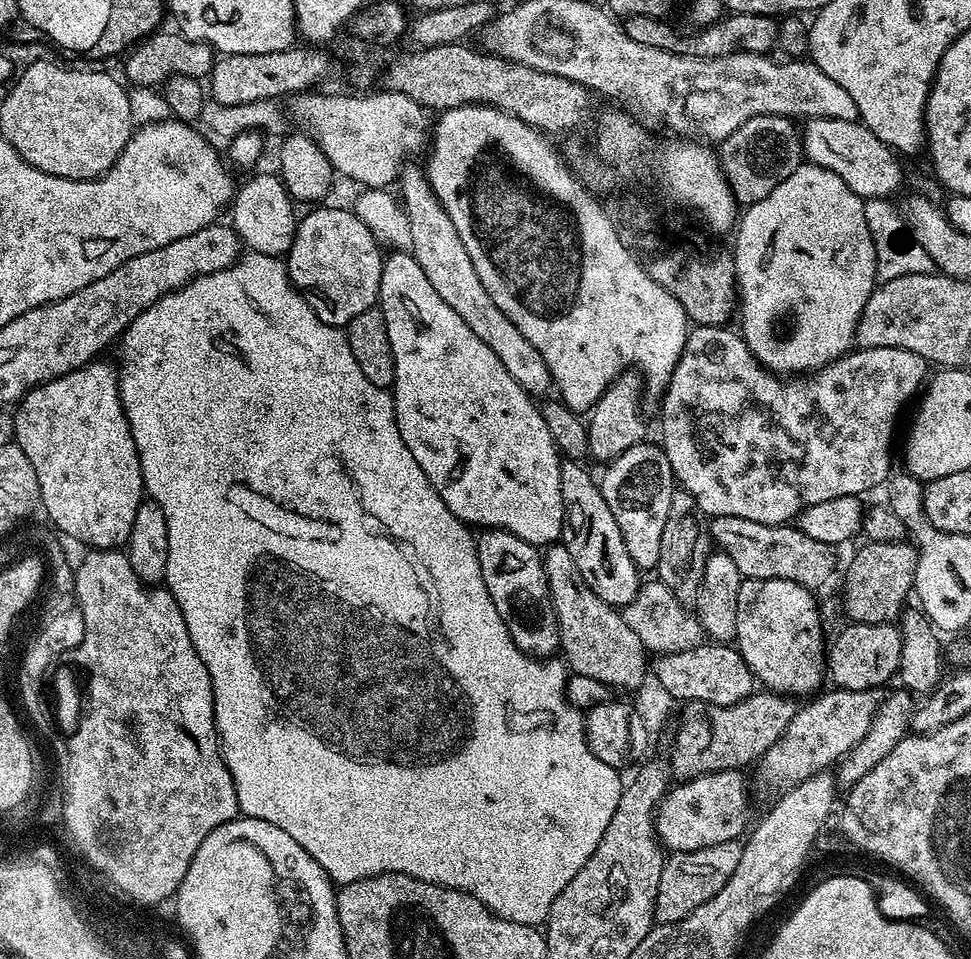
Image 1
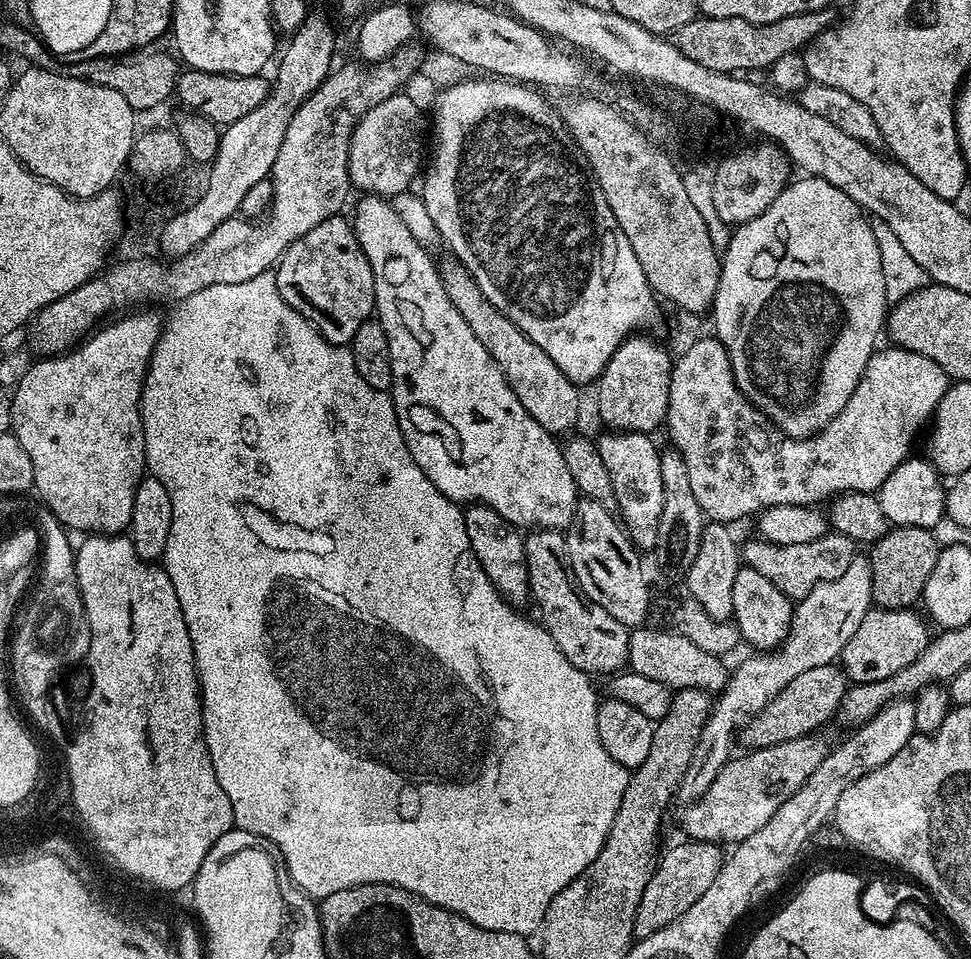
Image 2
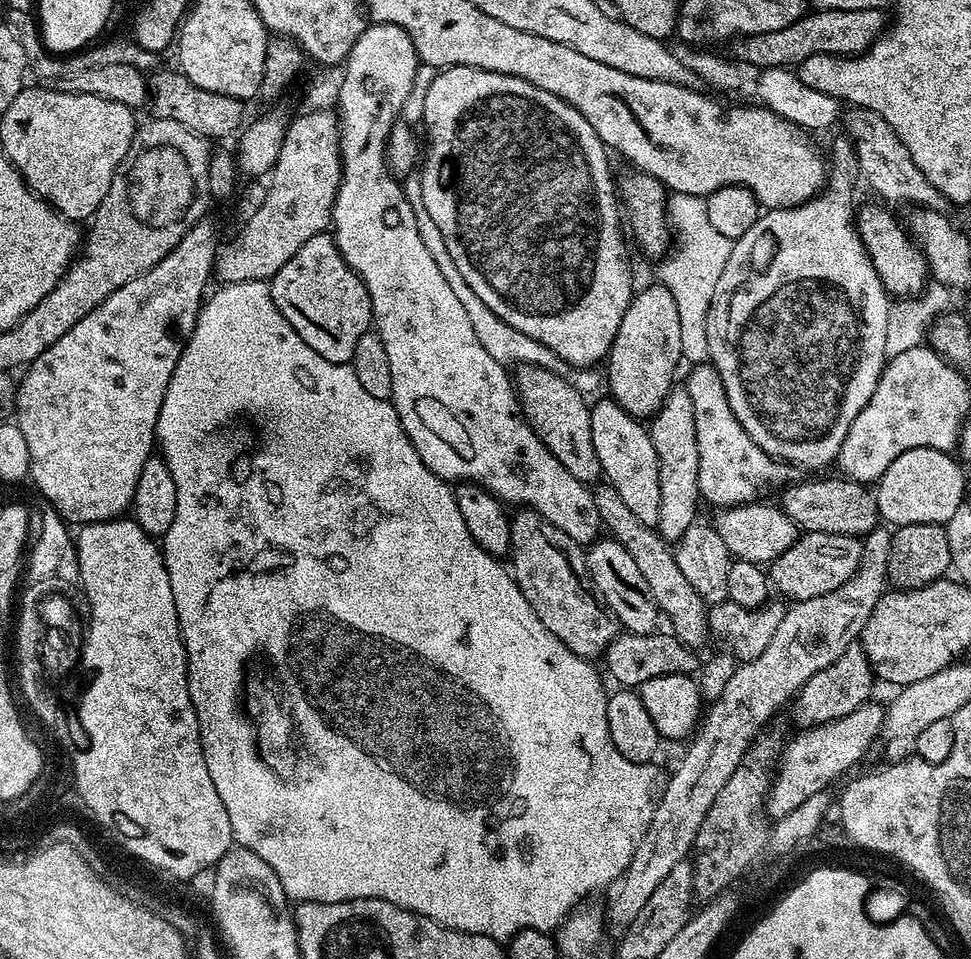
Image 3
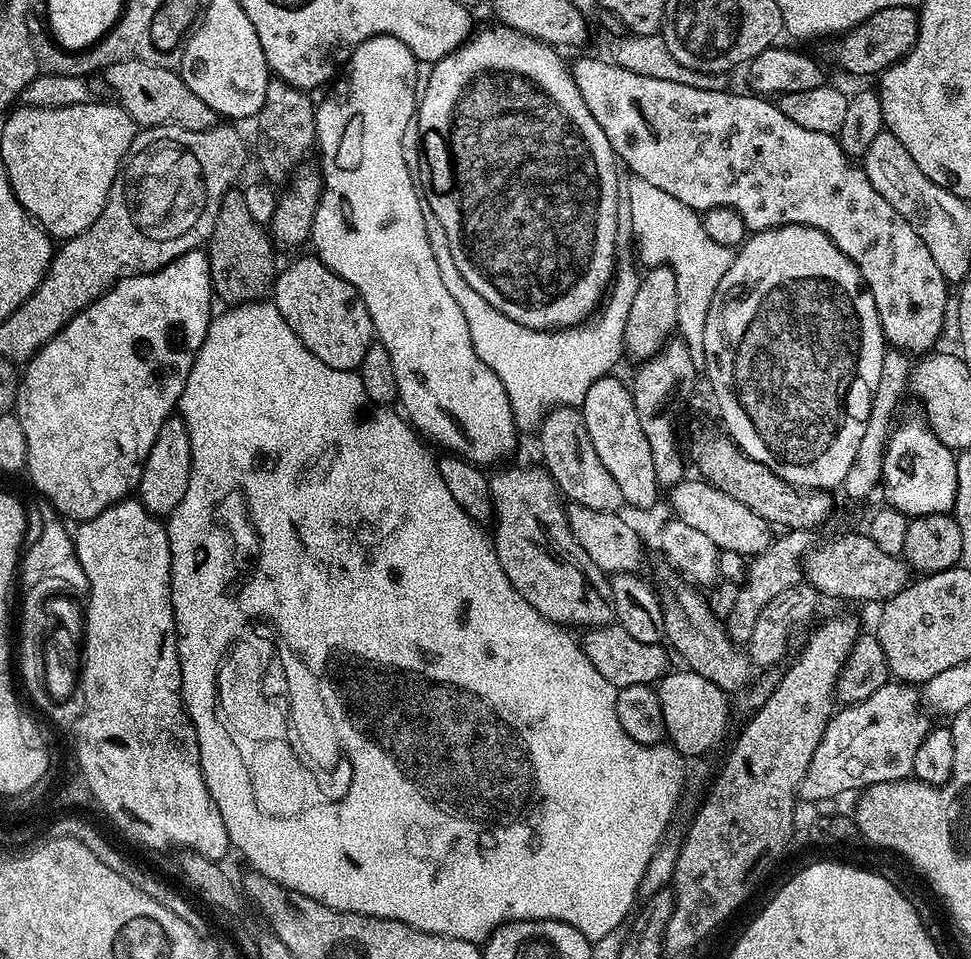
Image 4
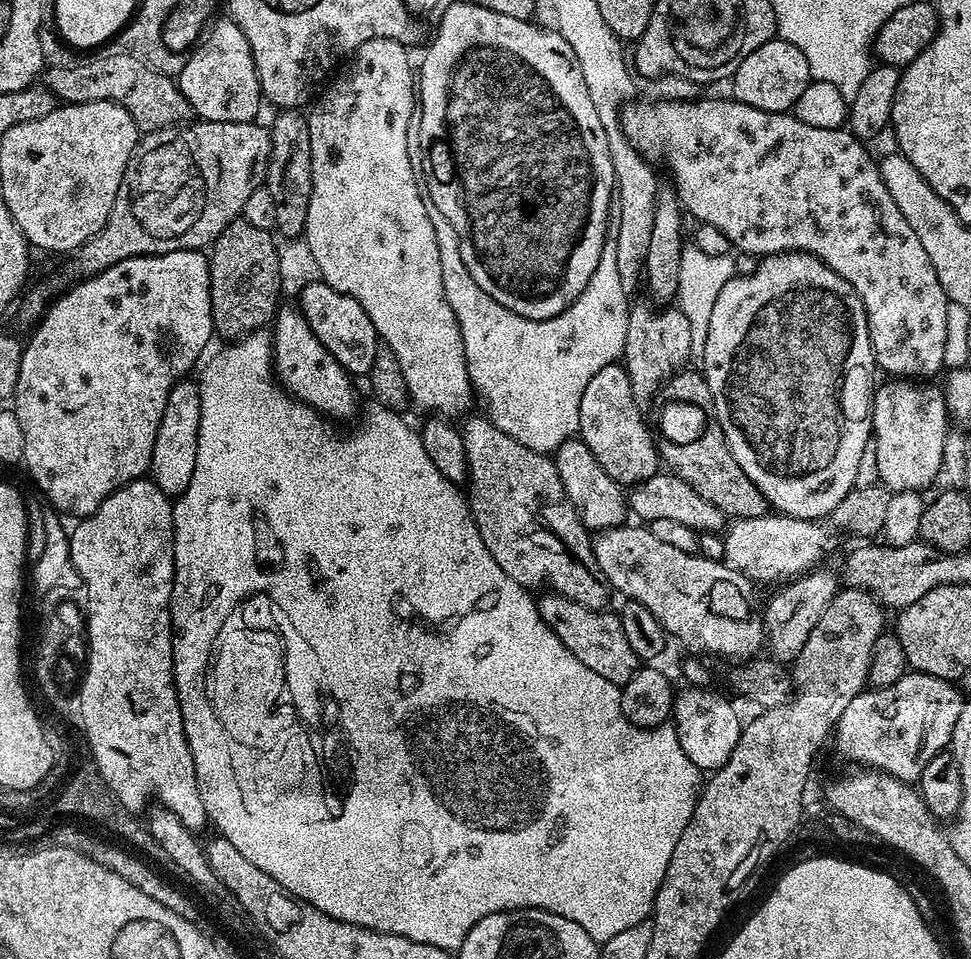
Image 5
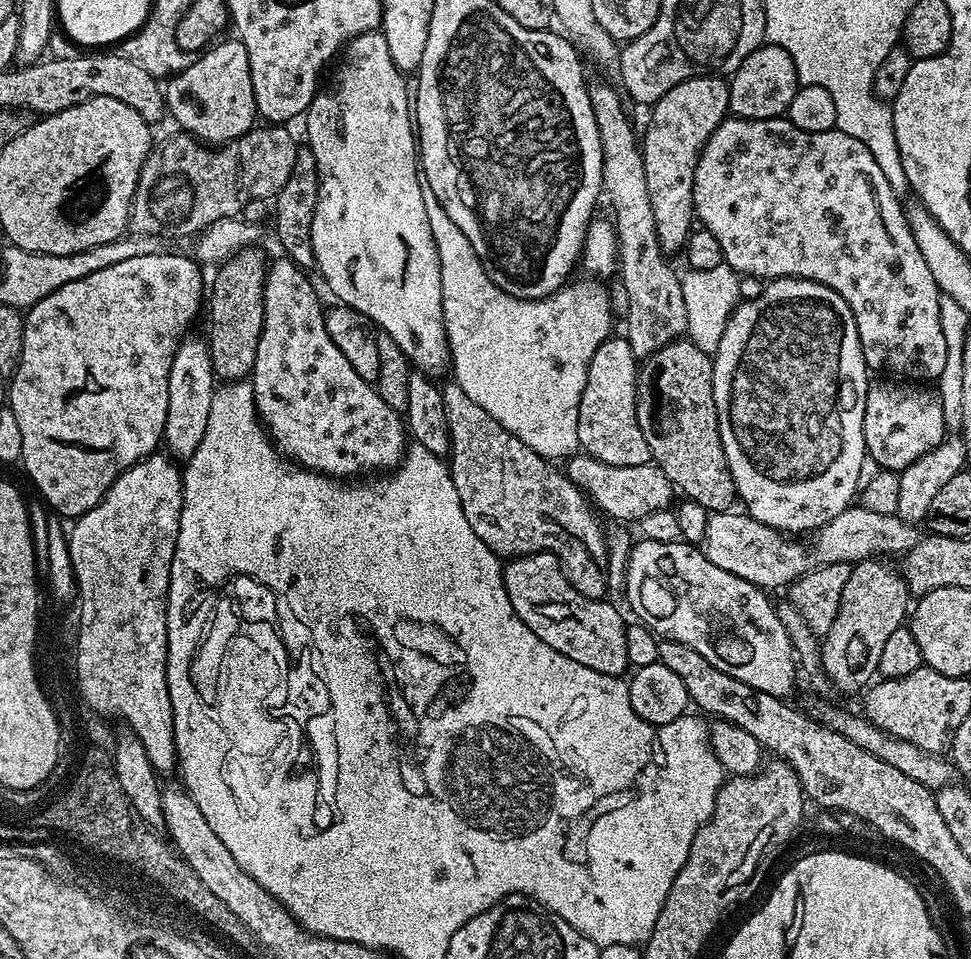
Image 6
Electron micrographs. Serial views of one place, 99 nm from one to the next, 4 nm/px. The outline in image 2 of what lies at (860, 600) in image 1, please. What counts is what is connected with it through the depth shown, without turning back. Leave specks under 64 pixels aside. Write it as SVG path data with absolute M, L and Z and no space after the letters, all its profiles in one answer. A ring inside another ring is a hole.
M889 527L888 533L877 540L870 548L870 559L872 562L872 602L877 608L907 608L921 599L924 595L926 582L933 579L937 571L940 559L941 545L933 533L927 528Z

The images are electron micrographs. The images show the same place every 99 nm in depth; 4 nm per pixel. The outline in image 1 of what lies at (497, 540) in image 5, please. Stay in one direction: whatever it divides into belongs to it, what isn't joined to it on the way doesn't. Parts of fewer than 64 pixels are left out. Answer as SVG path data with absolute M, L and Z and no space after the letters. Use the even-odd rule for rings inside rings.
M563 542L553 543L543 553L543 557L548 594L552 602L552 609L556 612L556 625L560 635L559 651L562 656L564 652L563 659L566 661L567 667L572 672L586 674L586 678L596 678L607 688L636 690L650 672L650 660L647 660L649 657L646 655L646 649L642 646L638 634L634 634L634 630L630 630L630 626L626 626L623 615L617 609L602 602L602 598L598 598L598 594L594 594L594 590L590 590L590 586L586 586L586 582L582 582L582 574L578 574L578 566L574 566L574 558L570 558L570 550L566 550Z

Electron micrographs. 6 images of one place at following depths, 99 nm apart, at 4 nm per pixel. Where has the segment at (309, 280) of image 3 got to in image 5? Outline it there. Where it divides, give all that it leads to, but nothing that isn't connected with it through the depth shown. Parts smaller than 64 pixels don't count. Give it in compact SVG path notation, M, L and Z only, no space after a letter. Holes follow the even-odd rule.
M323 282L306 285L298 293L298 300L300 312L306 318L310 330L314 330L318 342L322 342L322 346L326 346L326 350L330 350L330 354L334 354L334 358L338 358L340 365L353 377L367 377L374 366L378 337L374 322L370 322L360 303Z

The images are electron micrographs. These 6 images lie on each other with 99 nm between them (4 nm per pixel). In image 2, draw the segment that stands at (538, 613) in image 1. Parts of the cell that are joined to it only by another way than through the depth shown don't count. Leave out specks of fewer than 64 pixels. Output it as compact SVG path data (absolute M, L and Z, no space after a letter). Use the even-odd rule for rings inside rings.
M470 504L464 508L464 521L466 534L470 537L470 546L482 566L486 576L495 586L500 595L513 606L528 604L530 593L528 591L528 567L526 566L526 550L524 549L524 536L516 525L506 522L498 510L485 504Z

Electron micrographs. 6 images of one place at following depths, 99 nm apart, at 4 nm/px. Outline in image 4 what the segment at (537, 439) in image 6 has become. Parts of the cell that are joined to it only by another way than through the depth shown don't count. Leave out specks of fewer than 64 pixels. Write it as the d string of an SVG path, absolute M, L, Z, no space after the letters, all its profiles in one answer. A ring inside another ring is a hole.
M627 170L617 171L616 271L612 273L612 283L598 311L582 324L576 324L572 328L558 328L555 332L527 328L514 322L514 318L506 318L506 314L502 314L502 310L490 306L490 302L486 302L486 298L482 298L482 294L478 294L478 290L474 290L474 286L470 286L470 282L466 282L466 278L462 278L458 266L454 266L454 254L450 254L450 242L446 242L446 230L442 230L442 222L438 218L438 214L434 214L434 210L430 210L430 202L421 199L420 205L424 211L426 234L430 238L430 250L434 250L434 262L438 262L442 283L446 285L446 290L450 290L454 302L458 302L458 306L462 306L462 314L466 314L466 326L470 326L470 338L478 358L482 358L482 362L486 362L486 366L490 366L490 370L494 370L494 374L498 374L502 386L506 388L517 429L539 429L547 413L561 405L583 405L586 390L590 390L590 386L598 378L609 375L615 369L612 367L619 362L620 356L622 360L625 355L626 317L630 314L630 305L634 302L642 275L641 269L638 267L636 240L632 237L634 222L630 216L629 189L633 181L634 177L631 172Z

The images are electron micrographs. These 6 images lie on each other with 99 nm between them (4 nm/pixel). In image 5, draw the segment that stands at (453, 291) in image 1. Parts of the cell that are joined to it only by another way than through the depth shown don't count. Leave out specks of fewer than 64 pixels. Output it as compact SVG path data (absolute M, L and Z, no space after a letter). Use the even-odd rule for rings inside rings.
M575 436L564 442L556 449L553 460L566 496L585 528L592 532L604 531L618 528L627 521L630 509L623 487L598 466L597 459L583 440Z

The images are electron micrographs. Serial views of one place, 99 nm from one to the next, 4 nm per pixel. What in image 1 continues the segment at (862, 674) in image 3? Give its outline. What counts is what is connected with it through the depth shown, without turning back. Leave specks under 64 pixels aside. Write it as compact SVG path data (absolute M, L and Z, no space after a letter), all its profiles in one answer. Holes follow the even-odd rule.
M767 690L753 691L742 702L734 706L714 706L706 702L691 701L688 708L688 736L680 732L676 736L676 745L672 748L672 762L670 761L670 772L677 781L692 780L695 776L705 776L711 772L721 772L722 770L744 770L749 766L755 765L786 734L786 726L796 716L798 704L795 699L782 696L778 692Z

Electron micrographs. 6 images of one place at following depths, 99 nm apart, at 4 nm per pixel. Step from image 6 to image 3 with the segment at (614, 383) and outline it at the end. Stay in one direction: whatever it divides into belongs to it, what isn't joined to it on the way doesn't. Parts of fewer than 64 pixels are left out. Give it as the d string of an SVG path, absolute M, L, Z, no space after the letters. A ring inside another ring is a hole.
M611 398L598 401L591 413L593 448L607 483L618 490L622 502L626 502L626 507L634 514L634 518L638 518L638 522L659 525L662 486L658 482L658 454L654 450L654 442L650 442L647 427L637 417L622 410L622 406L618 406Z

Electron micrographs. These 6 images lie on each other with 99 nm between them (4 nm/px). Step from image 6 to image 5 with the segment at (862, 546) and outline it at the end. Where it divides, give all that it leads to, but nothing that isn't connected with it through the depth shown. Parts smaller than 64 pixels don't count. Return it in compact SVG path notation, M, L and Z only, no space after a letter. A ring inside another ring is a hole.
M783 514L733 519L722 536L724 560L753 582L795 578L815 569L823 561L820 559L831 550L834 532L831 527L823 528L824 526L815 520L803 520Z

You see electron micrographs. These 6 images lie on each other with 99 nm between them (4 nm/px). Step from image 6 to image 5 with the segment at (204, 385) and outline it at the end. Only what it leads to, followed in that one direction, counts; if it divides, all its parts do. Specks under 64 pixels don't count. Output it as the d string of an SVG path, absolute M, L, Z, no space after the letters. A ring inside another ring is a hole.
M185 378L179 380L166 398L166 410L162 422L158 422L158 434L154 438L150 478L170 498L181 496L194 478L194 462L198 458L198 422L202 418L199 383Z

